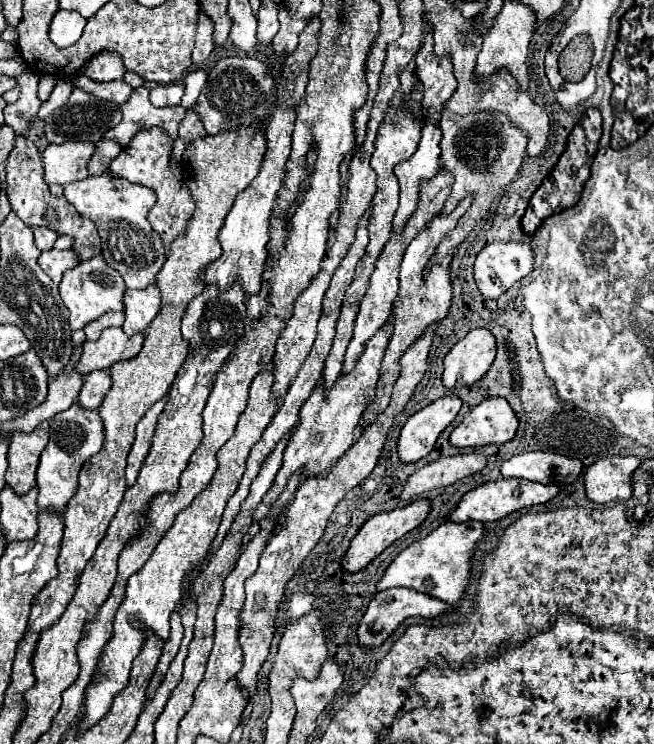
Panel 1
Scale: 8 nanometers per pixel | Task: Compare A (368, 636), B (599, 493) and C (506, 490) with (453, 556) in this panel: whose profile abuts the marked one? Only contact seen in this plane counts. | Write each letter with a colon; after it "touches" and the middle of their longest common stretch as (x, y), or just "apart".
A: touches (418, 592)
B: apart
C: touches (465, 520)

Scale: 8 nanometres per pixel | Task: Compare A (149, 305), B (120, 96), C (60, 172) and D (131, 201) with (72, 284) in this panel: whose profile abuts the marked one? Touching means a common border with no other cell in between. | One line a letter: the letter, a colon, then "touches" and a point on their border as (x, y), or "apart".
A: touches (123, 298)
B: apart
C: apart
D: touches (114, 269)

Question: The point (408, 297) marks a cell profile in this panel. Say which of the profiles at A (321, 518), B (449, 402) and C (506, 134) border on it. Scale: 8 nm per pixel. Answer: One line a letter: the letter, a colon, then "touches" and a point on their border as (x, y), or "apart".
A: touches (397, 377)
B: apart
C: touches (451, 230)

